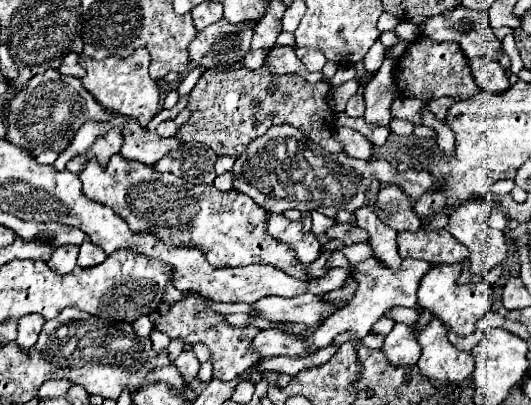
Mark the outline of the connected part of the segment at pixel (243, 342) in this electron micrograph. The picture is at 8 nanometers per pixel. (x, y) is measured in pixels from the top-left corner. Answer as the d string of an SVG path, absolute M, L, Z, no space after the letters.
M196 295L190 298L184 298L176 304L172 304L170 312L166 316L160 316L154 322L154 328L160 332L166 332L170 338L182 338L186 344L196 344L196 342L204 342L210 352L212 352L212 362L214 362L214 372L212 378L218 378L222 382L230 382L236 376L240 376L242 372L248 370L250 364L254 364L260 356L256 356L256 352L252 352L250 344L252 338L256 336L256 332L260 332L258 328L232 328L228 326L220 314L212 312L206 306L205 298Z

